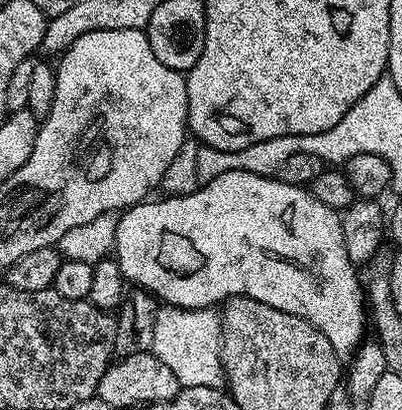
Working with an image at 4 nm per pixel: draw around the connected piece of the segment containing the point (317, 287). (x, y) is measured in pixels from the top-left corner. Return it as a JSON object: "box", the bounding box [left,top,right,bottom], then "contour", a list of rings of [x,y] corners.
{"box":[114,171,366,358],"contour":[[[226,171],[214,179],[203,182],[190,194],[178,194],[176,196],[161,196],[161,201],[145,199],[138,205],[129,205],[119,214],[116,223],[116,247],[114,256],[118,267],[122,271],[125,282],[129,286],[139,287],[145,293],[156,298],[157,302],[164,305],[177,305],[179,309],[211,309],[219,306],[231,297],[249,297],[258,299],[258,303],[267,303],[269,307],[278,307],[278,311],[286,311],[290,315],[298,315],[298,319],[306,319],[326,339],[330,339],[330,347],[340,358],[351,358],[353,353],[365,340],[364,321],[366,325],[366,289],[362,284],[362,277],[358,274],[357,266],[352,264],[350,255],[346,253],[346,243],[342,239],[342,223],[340,213],[337,210],[326,207],[305,186],[291,185],[277,179],[275,176],[263,177],[254,175],[250,171]]]}

